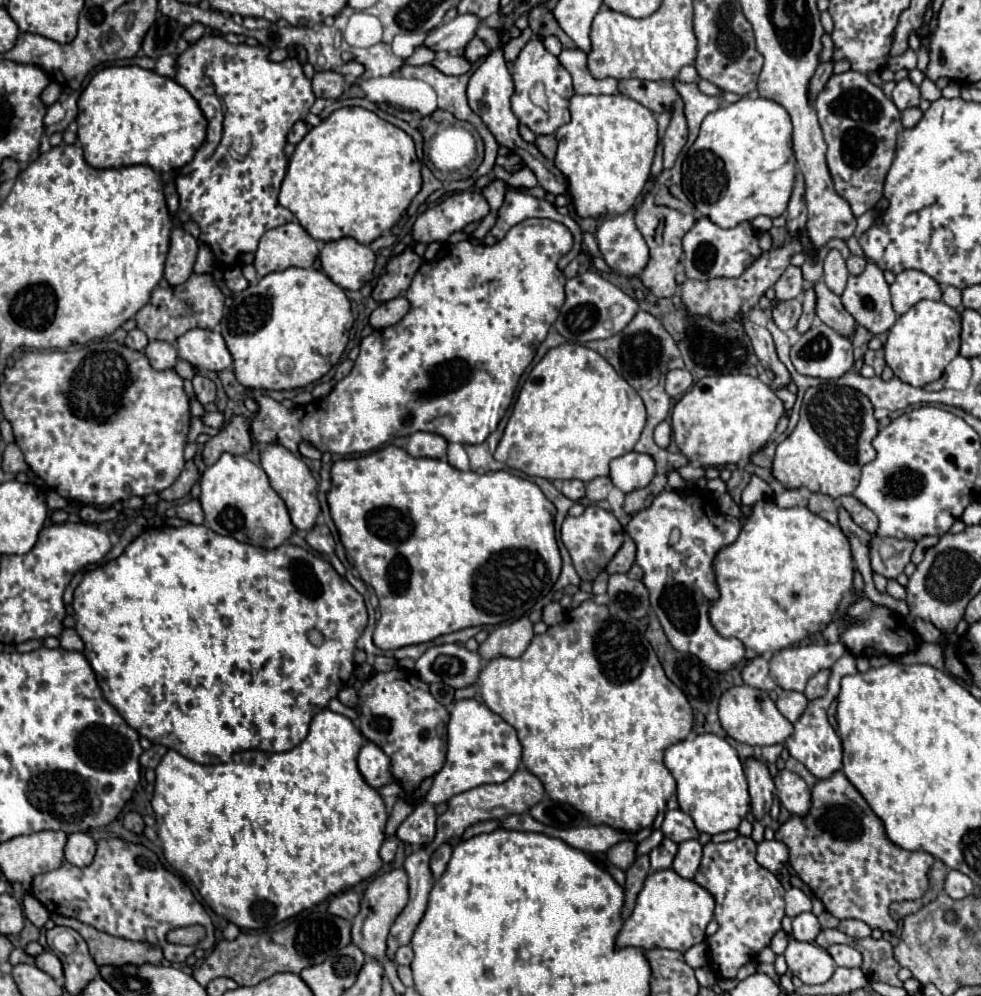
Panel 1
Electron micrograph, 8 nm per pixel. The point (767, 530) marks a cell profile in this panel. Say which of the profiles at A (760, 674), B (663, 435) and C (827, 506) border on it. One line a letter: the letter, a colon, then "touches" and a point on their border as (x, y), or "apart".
A: touches (761, 655)
B: apart
C: touches (821, 517)

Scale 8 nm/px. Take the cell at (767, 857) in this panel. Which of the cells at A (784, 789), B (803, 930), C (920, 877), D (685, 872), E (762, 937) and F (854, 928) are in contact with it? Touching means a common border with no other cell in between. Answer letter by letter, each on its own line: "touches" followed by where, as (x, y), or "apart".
A: apart
B: apart
C: touches (786, 847)
D: apart
E: touches (762, 865)
F: apart

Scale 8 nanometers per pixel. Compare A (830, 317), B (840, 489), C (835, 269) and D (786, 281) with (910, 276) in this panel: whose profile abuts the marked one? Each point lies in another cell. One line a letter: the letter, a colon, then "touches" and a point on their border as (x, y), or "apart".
A: apart
B: apart
C: apart
D: apart

